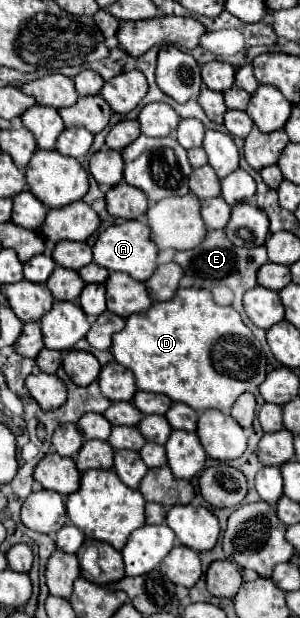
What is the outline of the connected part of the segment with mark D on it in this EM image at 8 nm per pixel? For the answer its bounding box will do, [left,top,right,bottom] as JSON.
[111,288,267,412]

